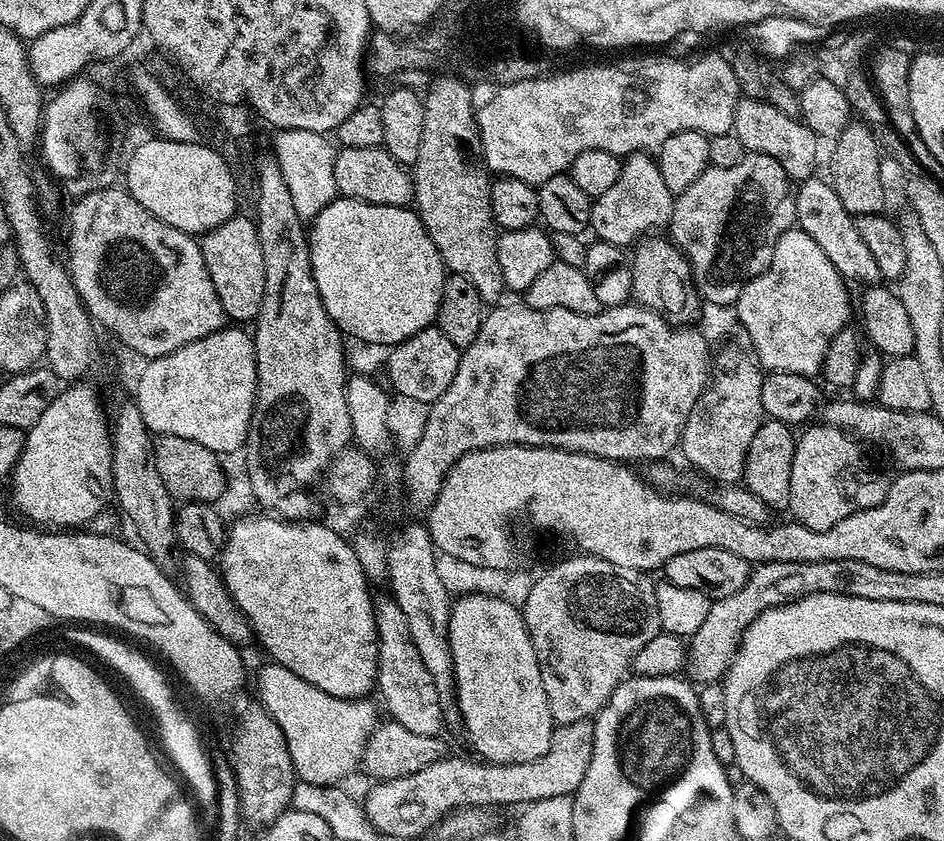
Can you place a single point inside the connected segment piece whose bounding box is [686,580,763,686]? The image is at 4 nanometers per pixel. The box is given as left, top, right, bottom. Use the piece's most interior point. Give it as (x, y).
(712, 648)

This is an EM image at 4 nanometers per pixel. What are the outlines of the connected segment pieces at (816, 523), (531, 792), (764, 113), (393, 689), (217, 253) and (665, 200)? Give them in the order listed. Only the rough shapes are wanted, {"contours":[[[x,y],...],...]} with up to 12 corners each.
{"contours":[[[799,433],[788,508],[815,532],[884,501],[861,441]],[[594,723],[553,727],[550,750],[510,764],[504,806],[572,796],[582,786]],[[739,100],[732,131],[749,153],[803,182],[821,137],[769,100]],[[391,595],[375,597],[387,715],[441,735],[445,705]],[[255,219],[199,241],[225,317],[255,321],[266,266]],[[655,155],[623,157],[591,235],[627,249],[671,221]]]}

